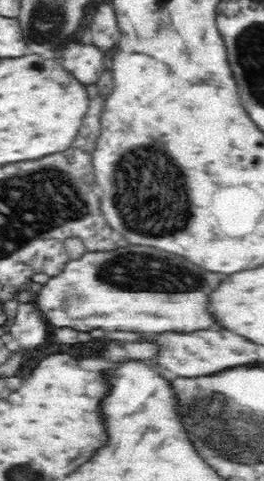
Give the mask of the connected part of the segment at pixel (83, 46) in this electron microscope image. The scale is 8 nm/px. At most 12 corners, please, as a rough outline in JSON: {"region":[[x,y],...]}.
{"region":[[69,42],[63,66],[81,82],[97,82],[105,50],[92,42]]}

